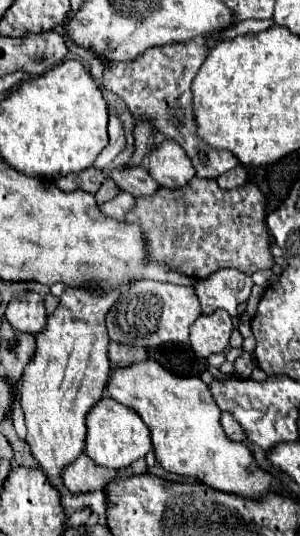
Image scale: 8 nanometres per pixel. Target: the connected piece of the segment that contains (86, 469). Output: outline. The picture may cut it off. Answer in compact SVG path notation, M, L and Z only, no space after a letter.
M82 453L74 463L70 463L64 469L62 479L70 491L86 493L86 491L102 489L104 483L114 479L114 477L130 477L130 475L138 475L138 473L146 473L146 461L144 459L138 459L136 463L126 467L124 471L112 471L112 469L104 469L104 467L92 463L92 459L88 459Z

